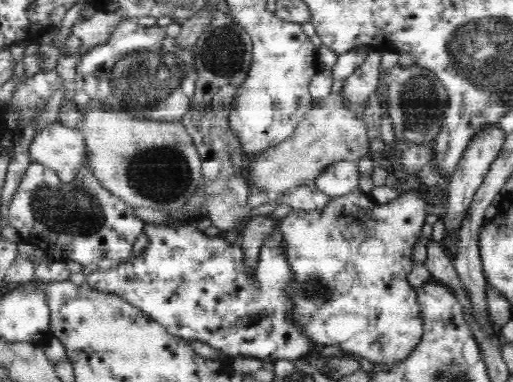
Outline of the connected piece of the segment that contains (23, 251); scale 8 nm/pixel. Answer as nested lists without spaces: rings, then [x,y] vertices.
[[[19,242],[17,251],[21,256],[31,257],[35,261],[35,280],[54,282],[69,279],[70,273],[66,262],[47,257],[43,250],[33,244]]]

